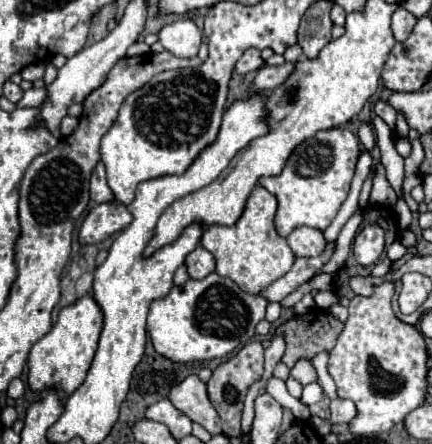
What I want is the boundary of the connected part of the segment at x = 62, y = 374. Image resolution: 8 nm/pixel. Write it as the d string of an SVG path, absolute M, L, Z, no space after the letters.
M90 295L78 299L74 305L64 307L50 333L38 339L30 349L28 387L34 393L42 393L48 389L54 389L62 395L74 393L90 369L100 331L102 331L102 311Z

